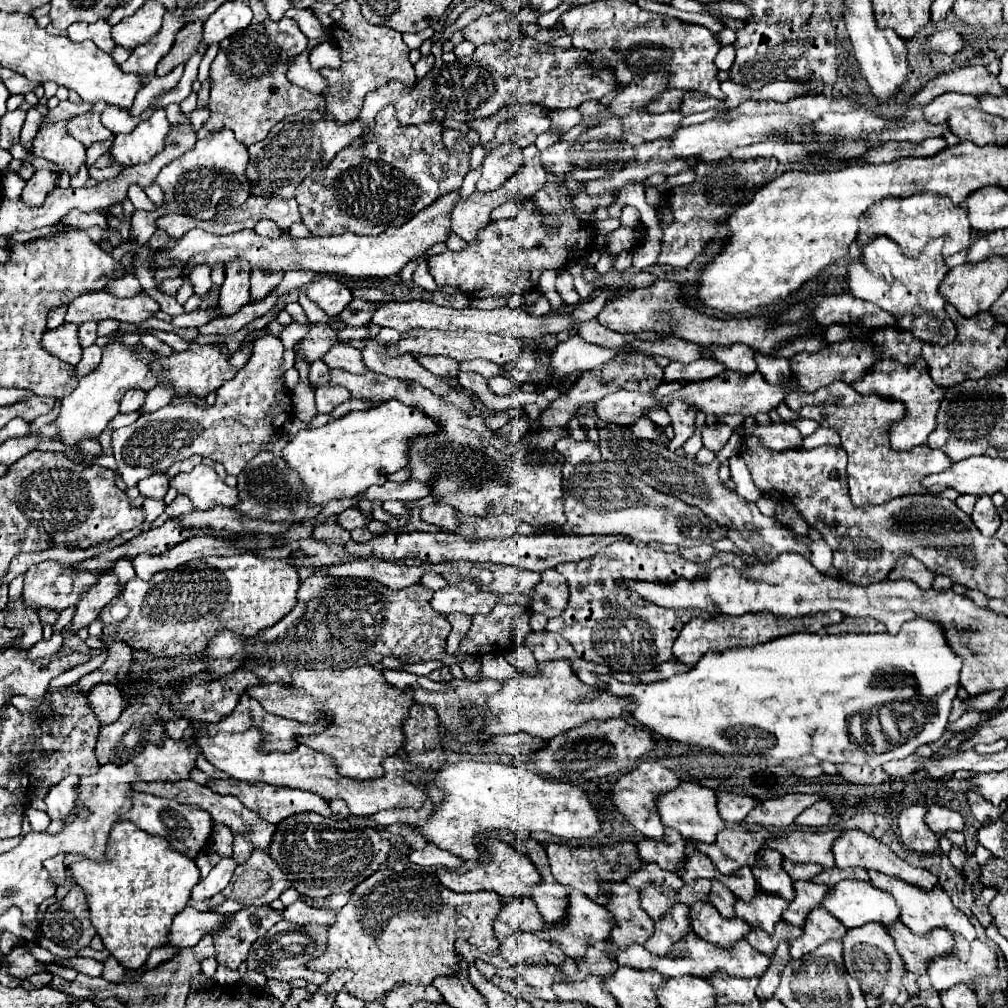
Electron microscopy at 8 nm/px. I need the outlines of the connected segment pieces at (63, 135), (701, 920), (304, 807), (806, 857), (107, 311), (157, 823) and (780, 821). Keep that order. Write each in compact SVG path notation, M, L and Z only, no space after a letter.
M67 121L43 127L33 141L33 155L55 163L57 169L51 171L57 175L57 179L63 171L73 177L85 163L85 147L67 133Z
M699 905L699 909L691 909L691 925L695 935L723 949L731 949L751 931L751 925L743 919L725 919L713 905Z
M213 779L209 783L209 789L219 793L219 795L235 795L241 799L241 803L253 811L259 813L259 817L271 821L271 823L279 823L295 813L305 813L305 811L313 811L317 815L323 815L323 817L329 817L329 819L335 819L335 815L331 813L329 809L329 803L319 797L317 793L311 793L311 791L301 791L301 789L287 789L287 787L273 787L273 785L267 785L267 783L253 783L253 785L247 785L245 781L237 783L237 781L221 781L221 779Z
M793 831L789 835L767 841L769 849L779 851L785 859L795 863L819 863L823 867L835 867L833 859L833 841L841 831Z
M95 291L95 293L83 293L83 297L77 297L73 303L69 303L65 321L79 321L79 325L85 321L103 321L103 319L143 323L149 317L155 317L157 311L159 303L151 299L147 293L119 299L115 295L109 295L107 291Z
M135 791L133 793L133 807L131 807L129 815L131 815L131 823L135 823L139 829L143 829L151 835L165 837L175 851L183 853L189 859L195 859L209 845L213 819L205 809L201 809L197 805L177 803L171 799L163 799L163 797Z
M793 793L793 795L783 795L777 799L767 799L757 803L757 807L747 815L747 819L743 819L743 827L749 829L749 825L761 825L761 827L775 827L775 829L783 829L789 827L795 817L807 809L809 805L813 805L815 801L819 801L821 795L807 795L807 793Z

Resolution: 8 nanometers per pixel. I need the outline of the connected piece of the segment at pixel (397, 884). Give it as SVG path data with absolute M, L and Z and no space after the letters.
M379 869L379 871L373 873L367 881L363 881L363 883L353 891L351 901L349 901L343 909L337 911L337 923L329 927L329 945L327 945L327 953L325 953L323 957L317 957L317 959L309 961L309 969L313 969L313 971L323 971L323 973L327 973L327 975L335 973L337 969L351 969L351 971L355 971L355 979L353 979L351 983L345 985L347 991L349 991L351 995L355 995L355 997L367 1001L367 1003L369 1003L369 1001L383 1001L385 995L387 995L389 991L393 991L397 985L401 985L401 983L409 983L409 985L431 985L435 977L455 977L455 973L459 971L459 957L457 957L453 945L455 945L455 941L457 941L459 937L461 937L463 941L475 945L475 947L477 947L479 951L483 951L483 953L489 953L489 955L495 955L495 953L497 953L497 955L499 955L499 939L497 939L497 935L495 935L495 931L493 931L493 921L495 921L495 917L499 915L499 911L501 911L501 897L499 897L497 893L493 893L493 891L455 893L455 891L443 887L441 881L439 881L435 875L431 875L431 873L419 873L419 871L395 873L395 871L391 871L391 869Z

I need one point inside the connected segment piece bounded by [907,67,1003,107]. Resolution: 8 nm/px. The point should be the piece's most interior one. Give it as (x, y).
(975, 80)

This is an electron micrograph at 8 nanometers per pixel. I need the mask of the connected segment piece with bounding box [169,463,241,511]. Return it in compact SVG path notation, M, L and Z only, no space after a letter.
M197 465L191 473L179 473L177 477L169 479L169 485L175 487L179 493L187 495L193 505L201 511L209 511L219 505L237 505L241 503L237 495L237 487L229 487L213 467Z

